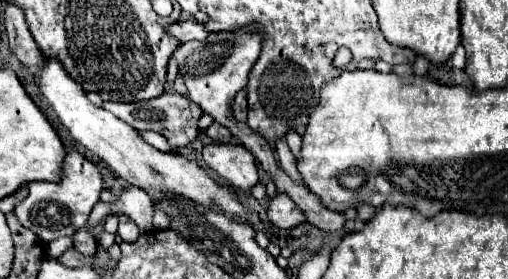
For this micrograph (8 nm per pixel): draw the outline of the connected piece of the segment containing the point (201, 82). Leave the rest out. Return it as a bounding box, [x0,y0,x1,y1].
[174,23,344,231]

